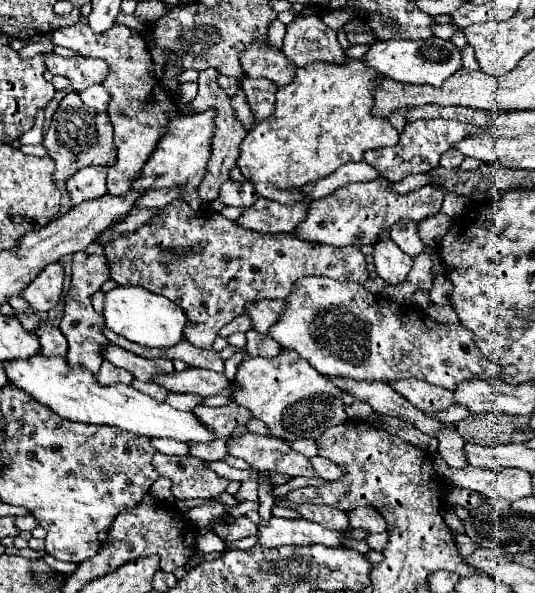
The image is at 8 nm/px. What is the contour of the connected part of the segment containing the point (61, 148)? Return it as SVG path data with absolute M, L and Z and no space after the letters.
M71 91L63 97L59 103L51 127L43 139L43 147L49 151L49 157L55 161L55 173L53 181L67 181L71 175L75 175L79 169L89 165L105 165L111 167L117 161L117 151L113 145L113 129L107 113L99 113L91 107L87 107L79 93Z

